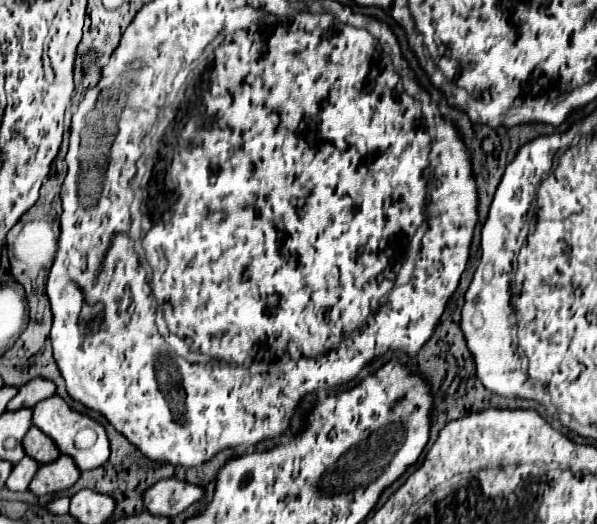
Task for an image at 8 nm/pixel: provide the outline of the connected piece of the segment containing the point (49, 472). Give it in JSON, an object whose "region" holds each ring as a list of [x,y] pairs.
{"region":[[[62,454],[58,460],[50,464],[42,464],[38,476],[34,476],[30,490],[36,496],[42,494],[52,494],[52,492],[62,492],[72,488],[80,478],[80,468],[76,466],[72,456]]]}

